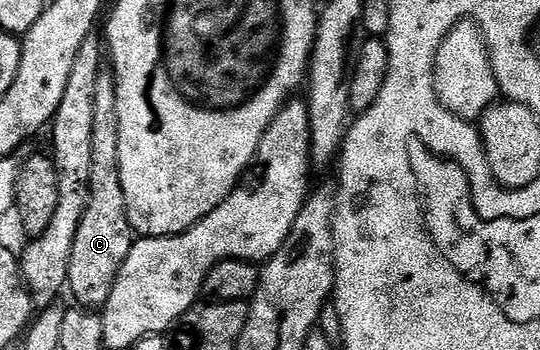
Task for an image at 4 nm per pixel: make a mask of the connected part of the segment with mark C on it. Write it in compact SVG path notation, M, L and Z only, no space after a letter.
M103 66L98 70L96 78L96 98L92 114L92 174L90 175L90 201L86 204L84 218L80 218L80 226L76 230L76 242L72 242L72 258L68 262L68 292L74 295L73 303L87 310L105 308L112 294L112 286L116 286L116 278L120 274L120 266L124 266L124 258L128 258L128 250L132 250L136 233L128 222L126 203L124 202L124 186L120 182L120 118L116 110L116 86L113 71Z

